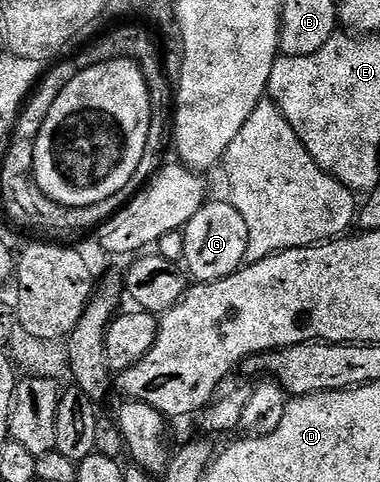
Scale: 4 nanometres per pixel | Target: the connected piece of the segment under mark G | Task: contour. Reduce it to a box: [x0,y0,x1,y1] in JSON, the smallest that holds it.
[184,200,250,284]

